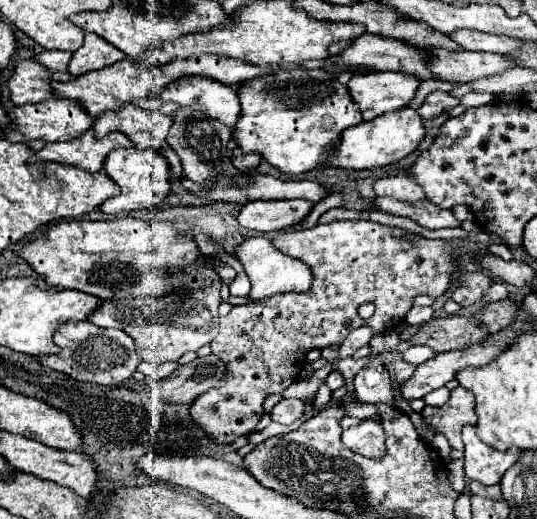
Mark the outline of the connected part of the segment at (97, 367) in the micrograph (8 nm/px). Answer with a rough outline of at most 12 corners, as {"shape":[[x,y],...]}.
{"shape":[[66,323],[58,355],[36,357],[76,381],[118,385],[142,363],[120,329]]}

